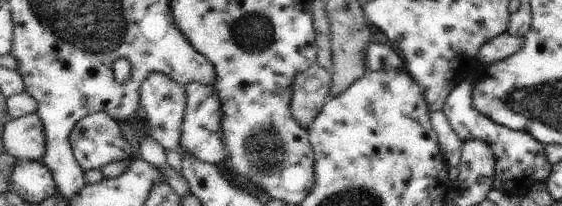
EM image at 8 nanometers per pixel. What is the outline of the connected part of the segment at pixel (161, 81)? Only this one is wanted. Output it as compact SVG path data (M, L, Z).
M148 74L148 78L140 86L140 108L146 114L150 138L154 138L154 142L162 146L166 152L180 150L180 126L184 120L186 90L166 74Z

